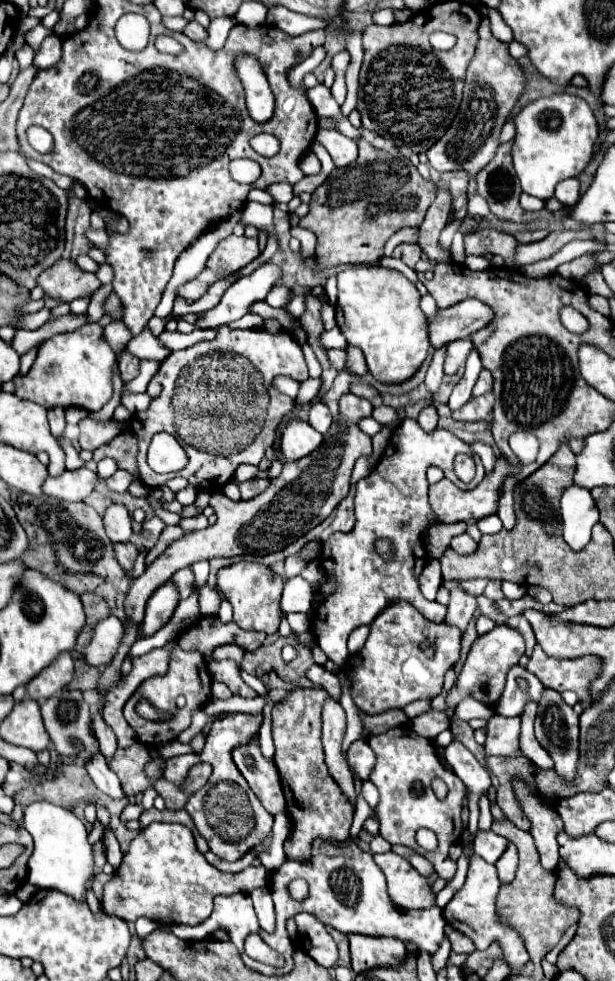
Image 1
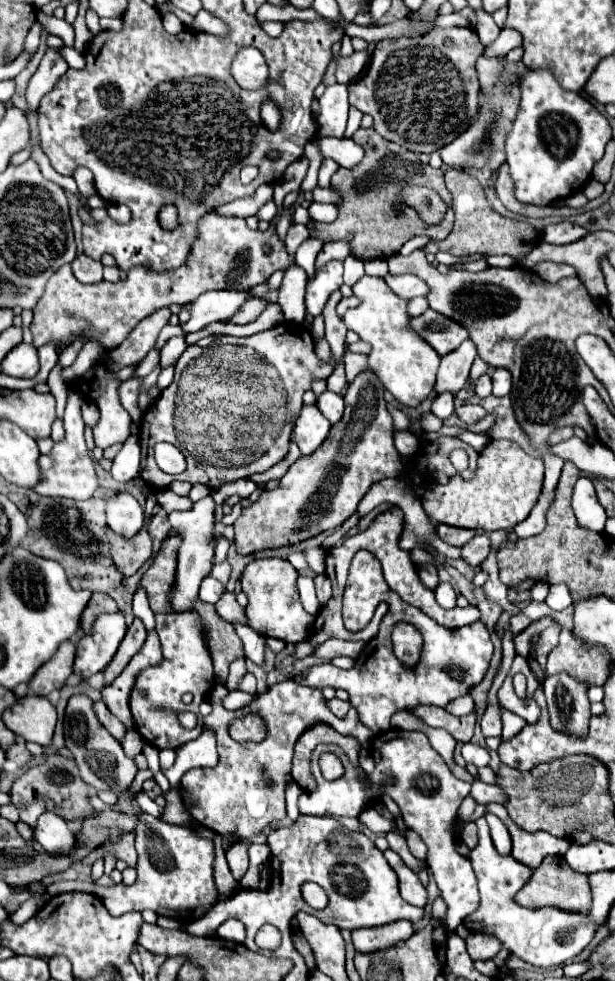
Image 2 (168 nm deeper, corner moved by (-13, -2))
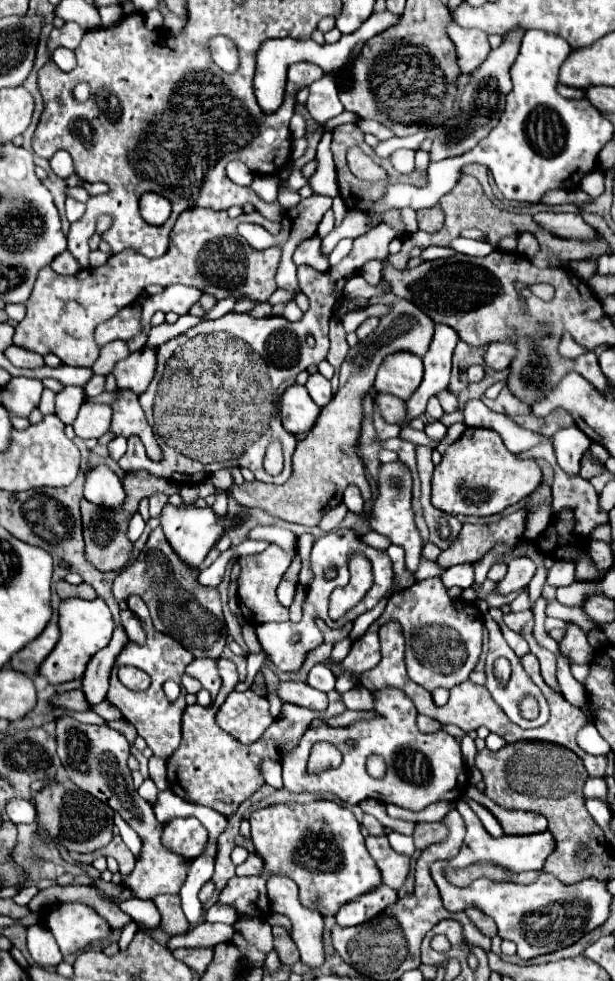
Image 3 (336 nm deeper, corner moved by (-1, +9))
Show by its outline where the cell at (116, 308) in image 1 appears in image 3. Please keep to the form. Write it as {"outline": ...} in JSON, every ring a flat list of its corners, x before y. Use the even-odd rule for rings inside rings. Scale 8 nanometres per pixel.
{"outline":[[190,207,176,219,170,247,162,257,148,259,130,249,112,255,108,263,98,269,88,267,72,277,58,275,50,265,42,267,38,271,32,295,26,301,28,313,16,327,14,345,36,351,40,355,54,353,66,365,90,367,98,359,94,329,100,323,112,319,120,309,132,305,142,295,146,285,168,287,182,283,204,289,204,293,210,293,216,299,240,295,252,301,268,301,268,297,276,291,274,269,280,261,280,249,252,249,236,231,236,225,240,221,258,223,272,235,280,233,280,223,272,223,256,211,230,219,226,211]]}

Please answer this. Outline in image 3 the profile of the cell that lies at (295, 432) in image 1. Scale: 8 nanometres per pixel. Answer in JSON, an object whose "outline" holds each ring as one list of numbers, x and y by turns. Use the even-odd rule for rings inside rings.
{"outline":[[290,385,280,401,280,419,288,433,300,435,312,429,320,407,310,399,304,385]]}

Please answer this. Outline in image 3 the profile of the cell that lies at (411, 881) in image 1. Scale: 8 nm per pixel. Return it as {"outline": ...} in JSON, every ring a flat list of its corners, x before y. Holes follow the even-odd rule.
{"outline":[[366,837,366,847,370,855,374,857,376,865,382,871,382,881,392,889,402,889,404,881,410,873,410,859,406,855,398,855,390,843,388,837]]}

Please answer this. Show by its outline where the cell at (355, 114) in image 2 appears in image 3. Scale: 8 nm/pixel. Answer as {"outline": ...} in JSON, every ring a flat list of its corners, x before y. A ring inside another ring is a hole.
{"outline":[[324,131,318,149,316,149,316,171,308,179,308,185,312,187,314,193,326,195,326,197,338,197,338,183,336,183,336,169,332,161,332,151,330,151,330,141,332,141,332,131]]}

